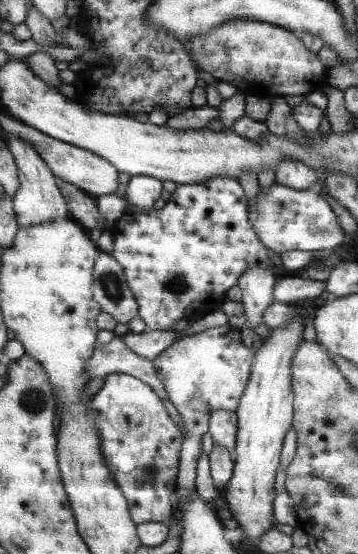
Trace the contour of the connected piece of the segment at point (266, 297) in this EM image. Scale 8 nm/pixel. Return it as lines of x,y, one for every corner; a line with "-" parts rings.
253,266
245,270
236,283
242,292
245,328
252,329
263,322
263,315
274,301
274,276
268,272
268,269
270,268

